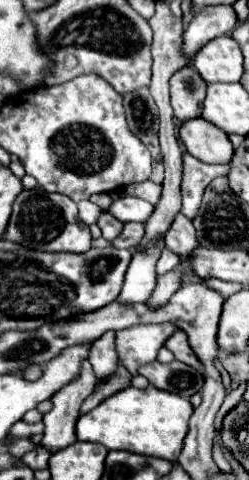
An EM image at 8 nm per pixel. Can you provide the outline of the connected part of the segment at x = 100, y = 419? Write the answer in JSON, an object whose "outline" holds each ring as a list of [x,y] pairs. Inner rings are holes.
{"outline":[[[129,386],[117,392],[115,396],[103,400],[91,412],[79,416],[77,438],[85,442],[103,444],[107,450],[127,450],[177,464],[177,456],[183,448],[183,440],[189,428],[187,422],[191,414],[193,406],[183,396],[173,396],[171,392],[163,392],[153,386],[147,386],[145,390]]]}

